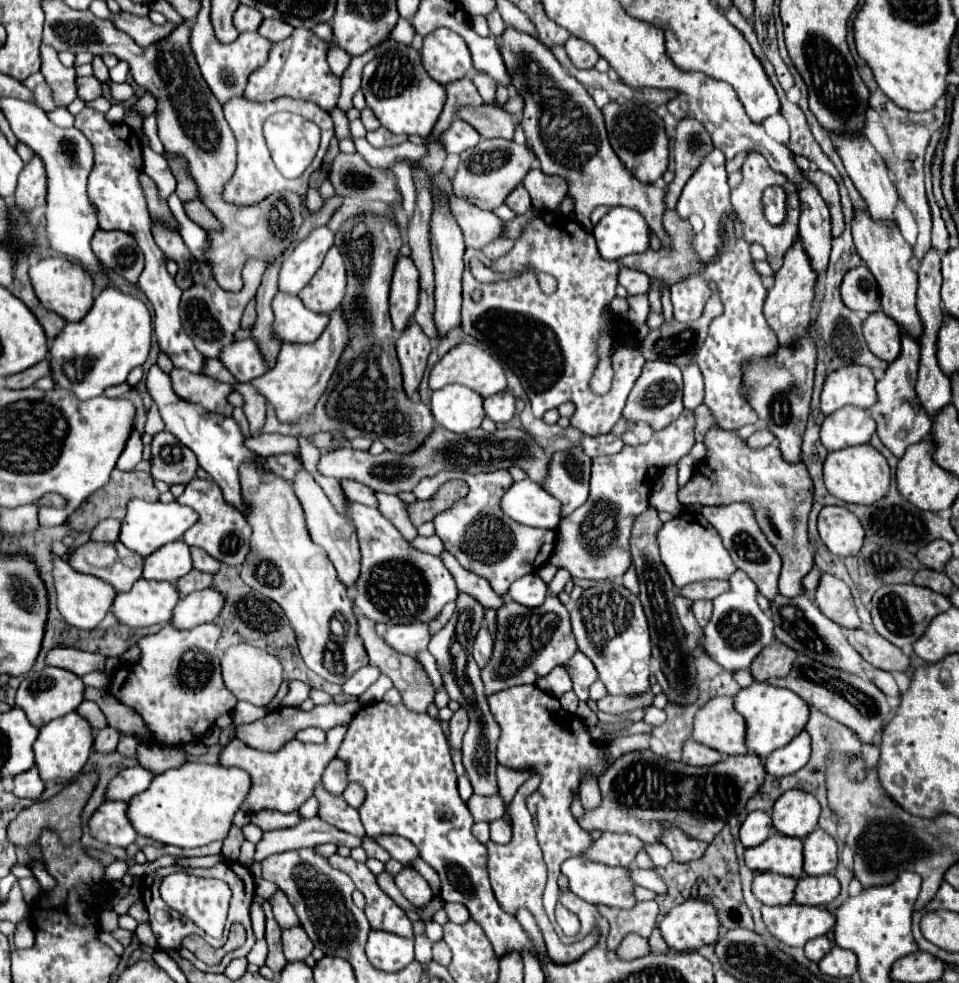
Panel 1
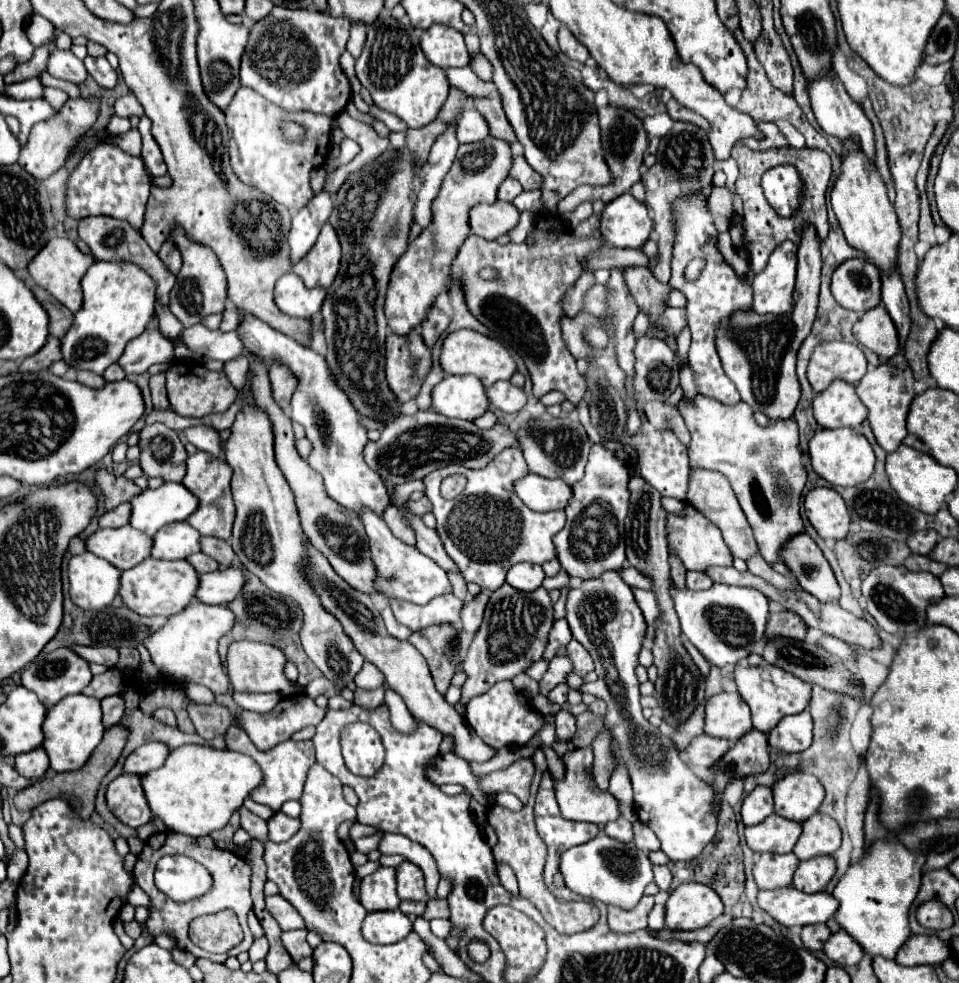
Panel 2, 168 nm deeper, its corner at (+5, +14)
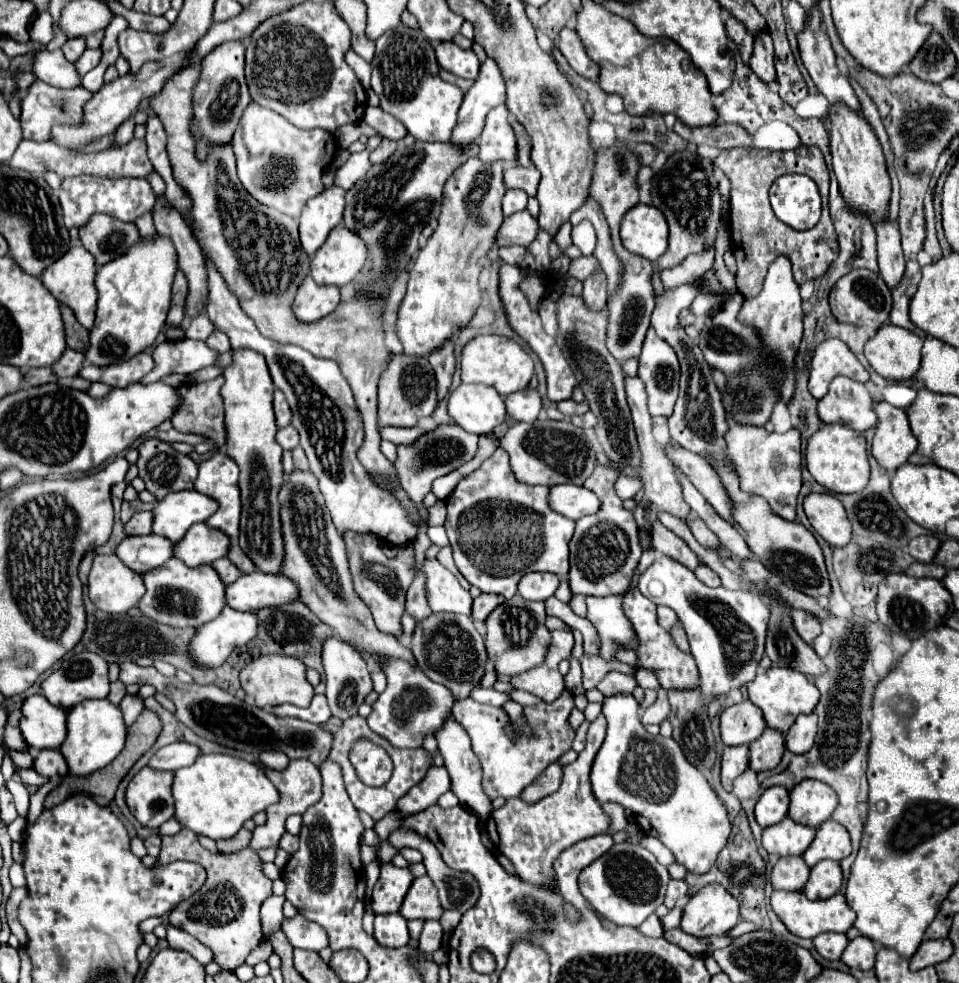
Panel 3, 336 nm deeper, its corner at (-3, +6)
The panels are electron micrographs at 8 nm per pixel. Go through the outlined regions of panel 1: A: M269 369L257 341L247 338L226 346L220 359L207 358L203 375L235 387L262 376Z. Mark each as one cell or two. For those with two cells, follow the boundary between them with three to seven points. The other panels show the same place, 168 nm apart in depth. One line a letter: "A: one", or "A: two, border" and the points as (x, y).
A: two, border (220, 359), (223, 365), (239, 382)

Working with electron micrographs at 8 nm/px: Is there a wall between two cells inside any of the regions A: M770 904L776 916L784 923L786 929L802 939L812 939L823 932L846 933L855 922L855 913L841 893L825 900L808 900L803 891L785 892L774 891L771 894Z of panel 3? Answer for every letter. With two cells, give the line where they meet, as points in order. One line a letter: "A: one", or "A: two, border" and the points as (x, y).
A: one

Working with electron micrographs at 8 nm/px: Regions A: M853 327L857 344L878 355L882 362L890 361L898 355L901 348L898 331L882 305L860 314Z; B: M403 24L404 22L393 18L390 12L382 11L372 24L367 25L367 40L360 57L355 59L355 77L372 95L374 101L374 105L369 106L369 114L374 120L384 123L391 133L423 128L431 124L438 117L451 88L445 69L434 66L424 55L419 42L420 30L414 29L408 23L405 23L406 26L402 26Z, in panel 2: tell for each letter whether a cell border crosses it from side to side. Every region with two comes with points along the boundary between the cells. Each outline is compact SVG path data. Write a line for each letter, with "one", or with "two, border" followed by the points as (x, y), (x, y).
A: one
B: two, border (374, 105), (397, 115), (408, 128)

